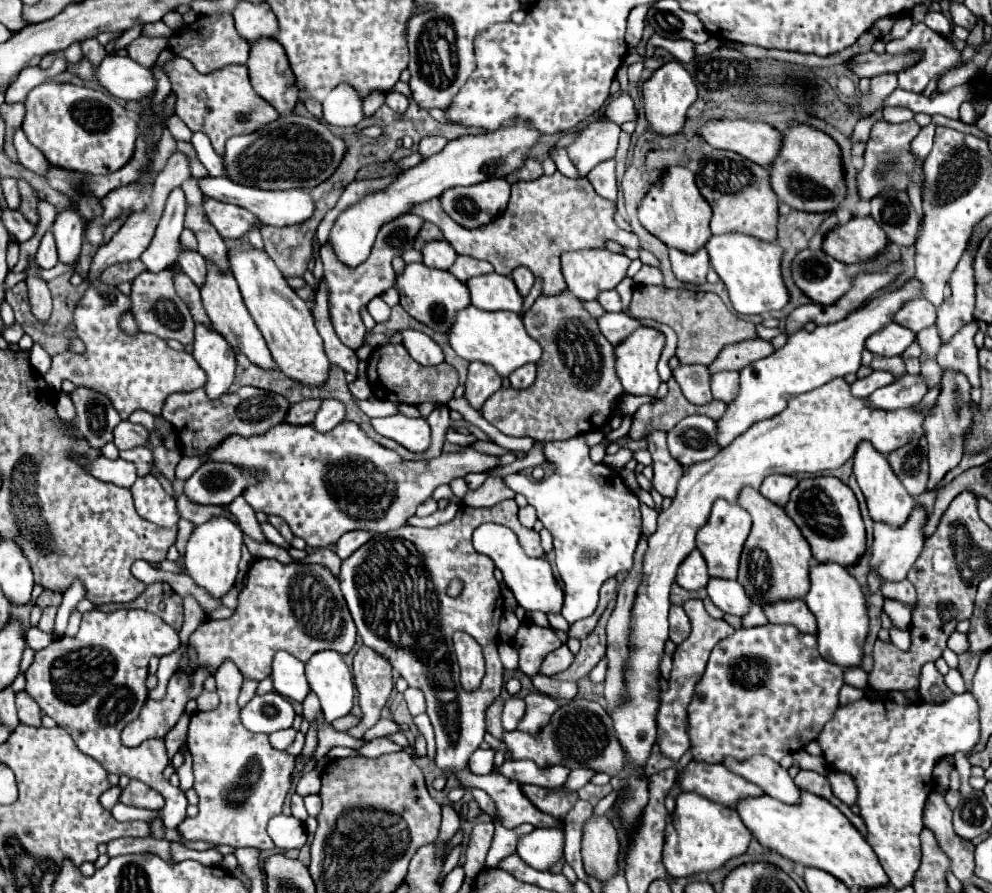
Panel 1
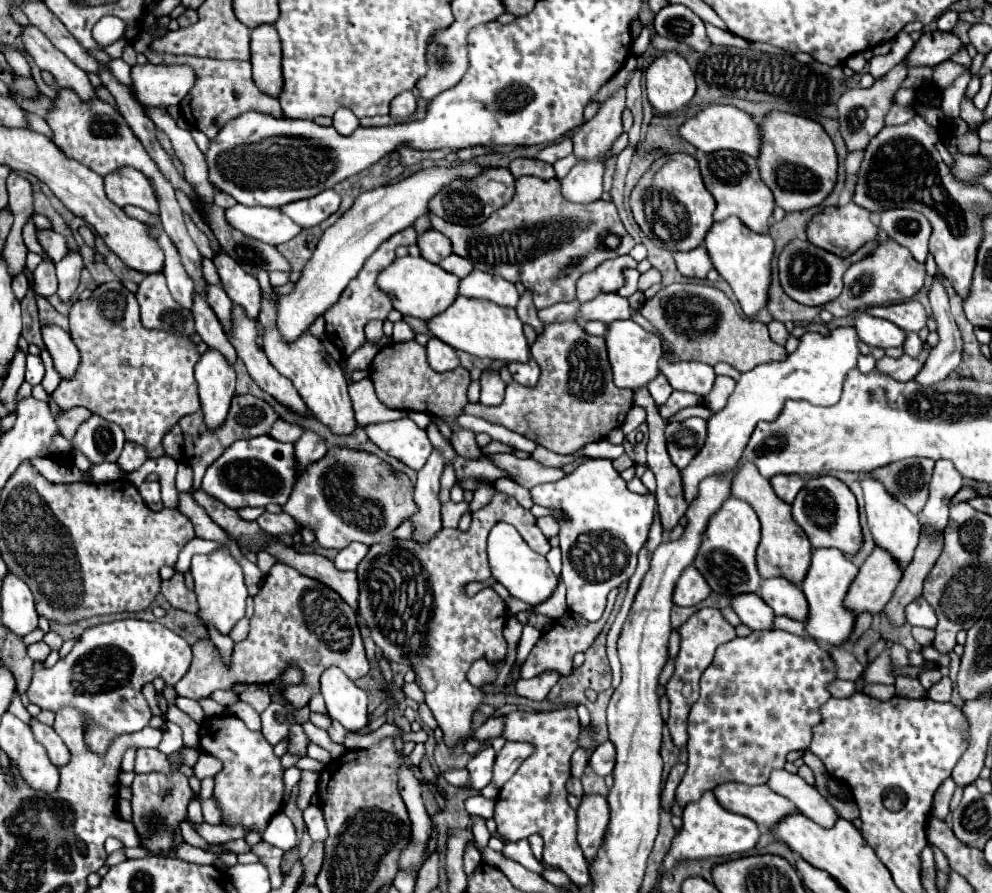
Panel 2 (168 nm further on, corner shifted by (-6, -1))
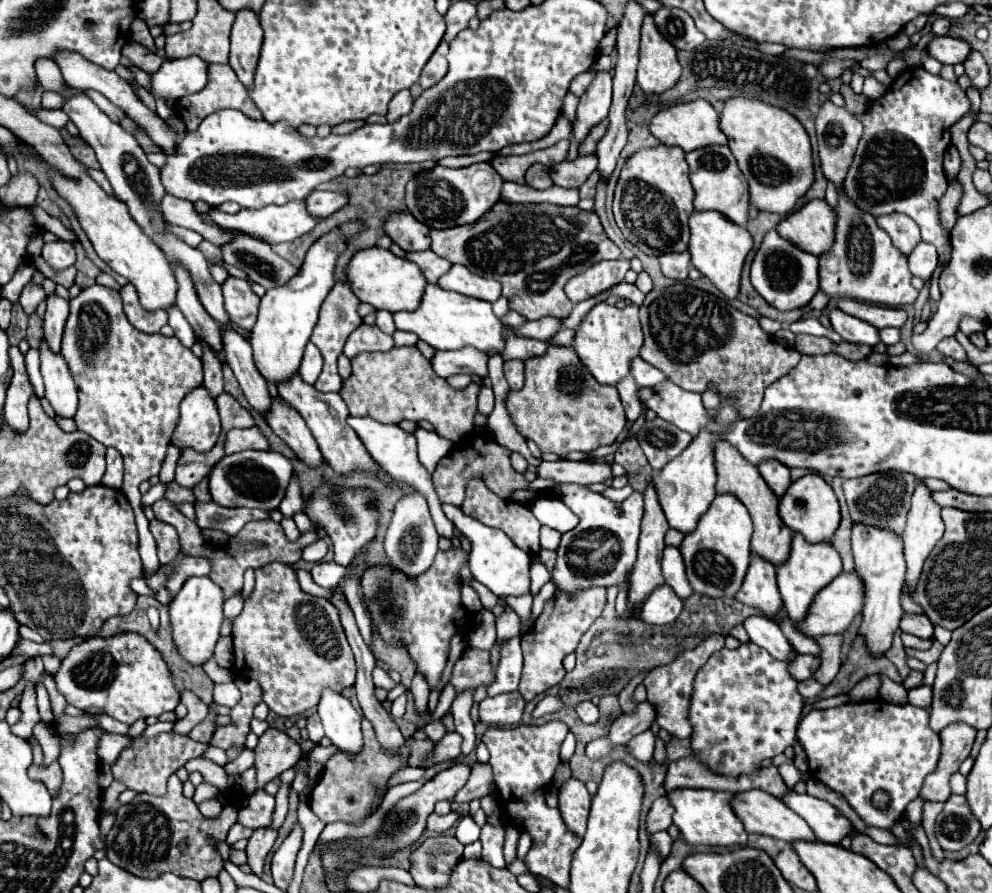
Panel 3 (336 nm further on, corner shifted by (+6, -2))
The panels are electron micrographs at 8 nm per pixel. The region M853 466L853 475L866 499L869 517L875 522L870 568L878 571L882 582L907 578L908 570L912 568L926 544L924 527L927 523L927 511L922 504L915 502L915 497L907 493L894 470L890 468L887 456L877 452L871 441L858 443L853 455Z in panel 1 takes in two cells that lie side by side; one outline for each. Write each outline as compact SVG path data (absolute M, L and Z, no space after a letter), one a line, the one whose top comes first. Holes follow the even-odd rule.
M860 441L853 455L853 466L853 475L857 479L857 484L866 499L869 517L874 522L890 524L895 528L905 524L906 519L910 516L910 512L915 505L915 497L907 493L902 482L898 480L898 476L890 468L887 456L877 452L877 449L871 444L871 441Z
M915 502L910 512L910 516L906 519L905 524L899 525L898 528L883 522L875 522L874 524L874 543L872 545L872 557L870 560L870 568L878 571L881 581L900 581L907 578L908 570L912 568L916 559L924 549L926 544L926 533L924 527L927 523L927 511L922 504Z

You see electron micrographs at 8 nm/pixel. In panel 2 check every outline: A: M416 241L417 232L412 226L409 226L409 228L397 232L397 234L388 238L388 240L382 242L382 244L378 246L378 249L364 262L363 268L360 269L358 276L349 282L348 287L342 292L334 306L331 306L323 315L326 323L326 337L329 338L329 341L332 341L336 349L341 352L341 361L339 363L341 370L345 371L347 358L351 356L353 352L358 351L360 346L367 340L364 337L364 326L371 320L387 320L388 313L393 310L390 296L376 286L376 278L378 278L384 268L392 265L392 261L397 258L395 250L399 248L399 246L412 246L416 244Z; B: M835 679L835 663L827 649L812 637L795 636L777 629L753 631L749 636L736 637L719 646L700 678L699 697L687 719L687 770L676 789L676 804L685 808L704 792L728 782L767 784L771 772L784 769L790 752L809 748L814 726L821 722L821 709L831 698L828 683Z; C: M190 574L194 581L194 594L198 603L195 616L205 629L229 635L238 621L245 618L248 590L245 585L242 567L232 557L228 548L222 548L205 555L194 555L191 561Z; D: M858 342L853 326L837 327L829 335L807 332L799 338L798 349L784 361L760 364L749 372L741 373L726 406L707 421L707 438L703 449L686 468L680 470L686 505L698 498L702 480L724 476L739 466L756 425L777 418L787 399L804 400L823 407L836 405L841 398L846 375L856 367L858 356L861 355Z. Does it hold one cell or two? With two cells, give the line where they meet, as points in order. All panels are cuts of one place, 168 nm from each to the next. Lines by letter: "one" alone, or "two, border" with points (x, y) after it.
A: one
B: one
C: one
D: one

